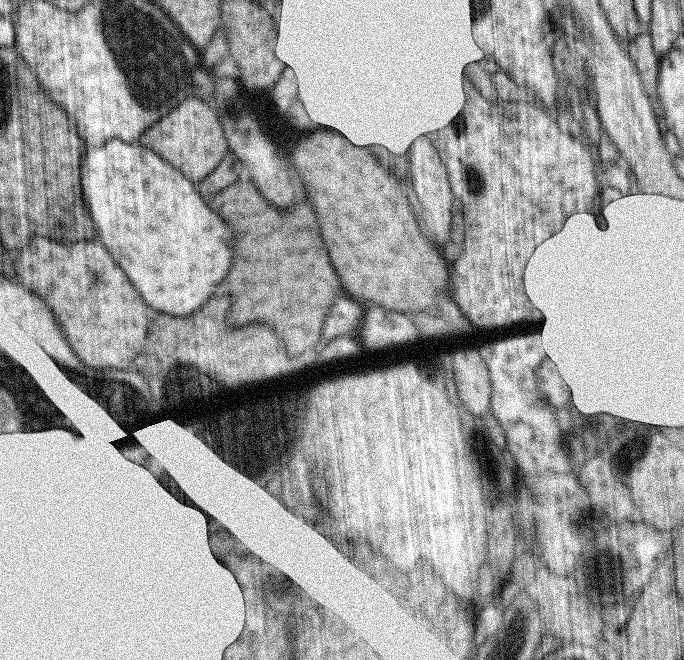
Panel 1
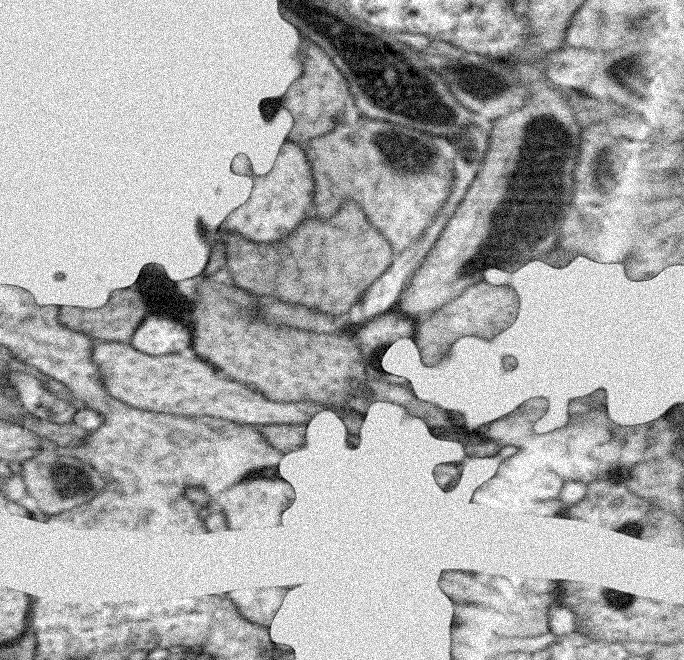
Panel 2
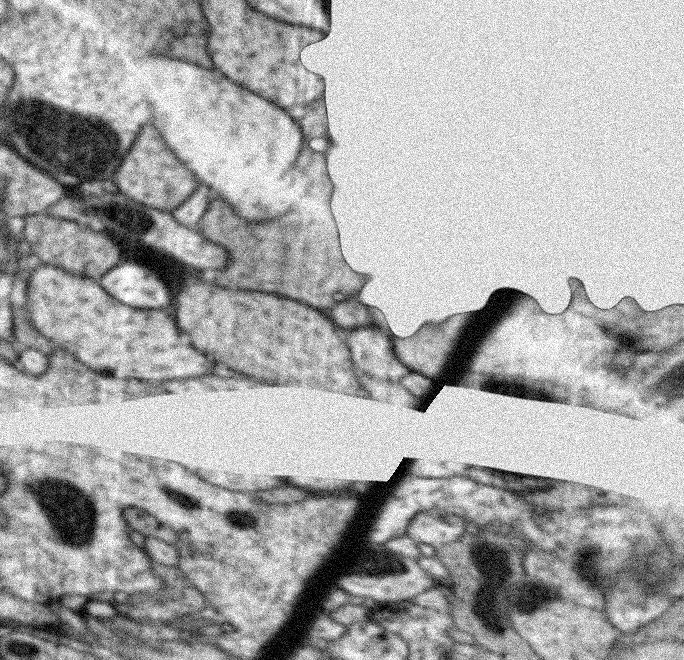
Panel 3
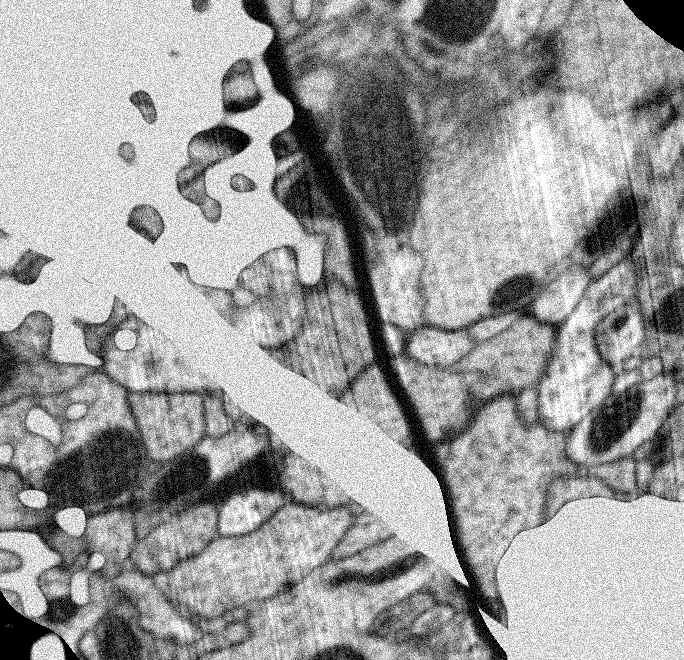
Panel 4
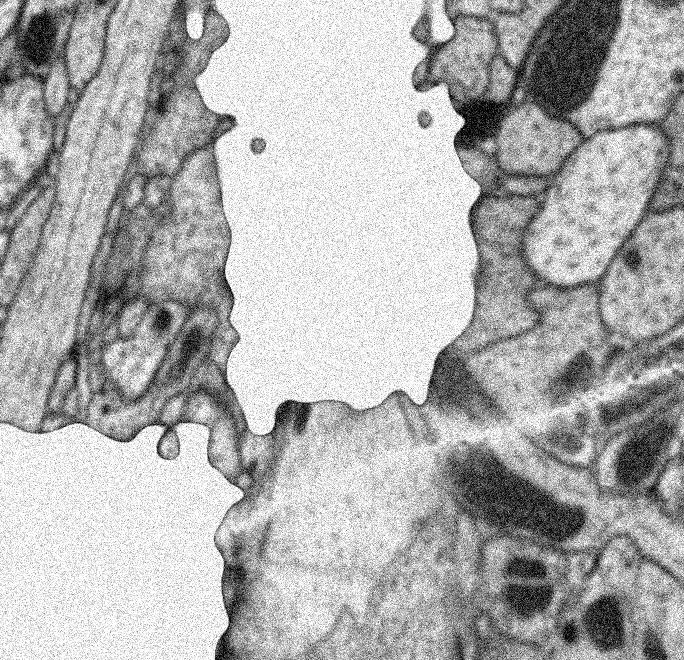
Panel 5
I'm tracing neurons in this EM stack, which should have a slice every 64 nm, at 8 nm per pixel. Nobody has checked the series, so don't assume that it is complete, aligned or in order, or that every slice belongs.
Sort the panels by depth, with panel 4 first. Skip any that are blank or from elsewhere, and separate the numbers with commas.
4, 3, 1, 2, 5

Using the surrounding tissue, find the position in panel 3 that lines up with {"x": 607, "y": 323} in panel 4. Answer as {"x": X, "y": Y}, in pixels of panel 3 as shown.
{"x": 437, "y": 509}

